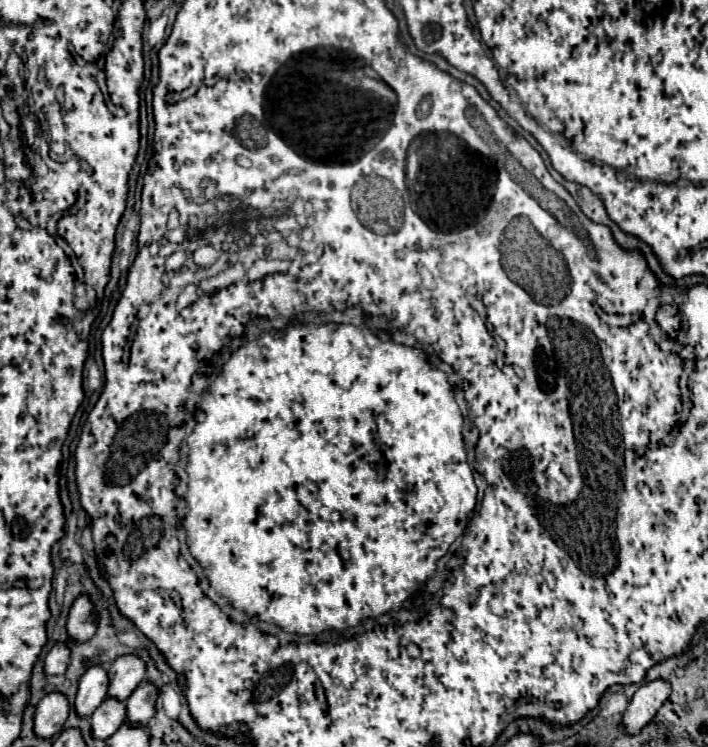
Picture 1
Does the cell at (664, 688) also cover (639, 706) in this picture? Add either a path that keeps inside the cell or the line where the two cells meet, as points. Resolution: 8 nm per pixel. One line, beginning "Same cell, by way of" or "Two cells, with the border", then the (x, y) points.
Same cell, by way of (641, 702)

